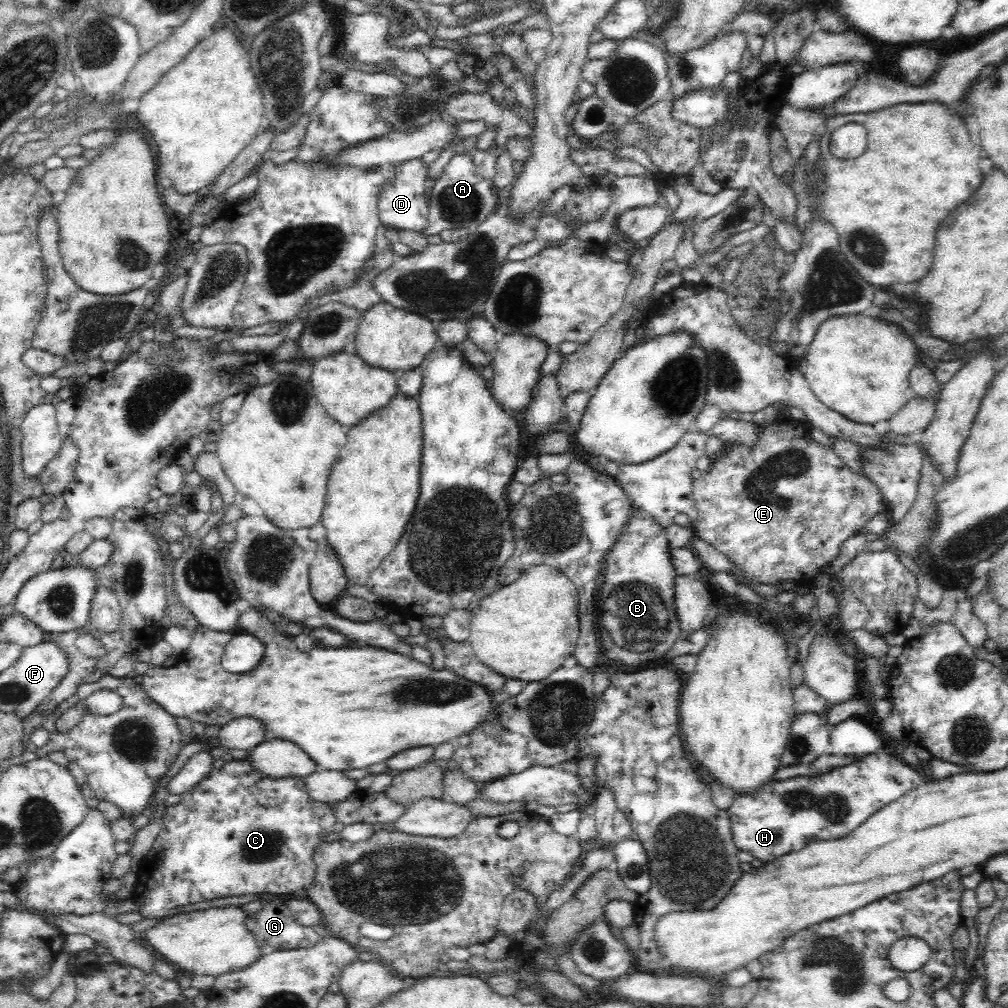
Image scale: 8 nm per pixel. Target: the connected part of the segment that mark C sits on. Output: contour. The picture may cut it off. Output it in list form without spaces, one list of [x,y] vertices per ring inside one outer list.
[[[234,759],[224,764],[220,769],[210,772],[192,790],[185,792],[182,802],[167,807],[162,832],[156,838],[154,847],[142,858],[140,867],[138,867],[136,872],[137,881],[130,897],[133,904],[131,912],[138,912],[146,920],[161,920],[164,917],[169,917],[172,914],[172,910],[178,910],[178,908],[184,908],[184,906],[190,906],[190,904],[200,904],[202,901],[208,902],[208,900],[214,900],[214,898],[254,896],[254,894],[264,894],[264,892],[280,895],[295,892],[301,893],[312,882],[312,875],[316,868],[311,857],[312,851],[316,844],[319,844],[320,841],[327,837],[328,833],[332,832],[335,822],[336,819],[331,809],[331,804],[316,802],[309,798],[304,788],[303,778],[284,777],[270,780],[252,770],[247,760]]]

